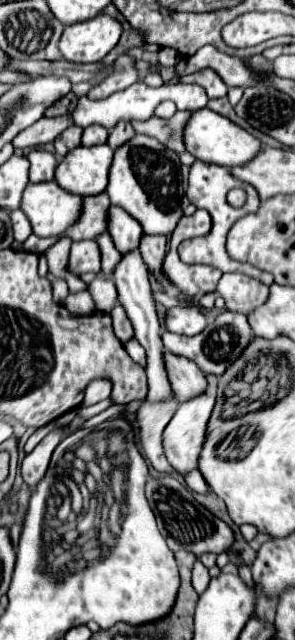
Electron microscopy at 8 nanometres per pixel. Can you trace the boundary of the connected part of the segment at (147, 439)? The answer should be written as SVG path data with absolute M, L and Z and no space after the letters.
M177 398L161 404L149 404L143 402L143 406L137 410L139 426L141 426L141 446L153 468L161 474L173 474L173 466L167 462L165 452L161 448L161 434L169 420L173 418L179 402Z

